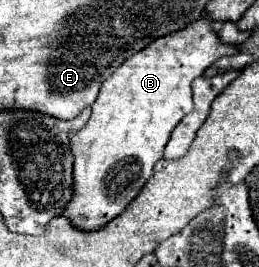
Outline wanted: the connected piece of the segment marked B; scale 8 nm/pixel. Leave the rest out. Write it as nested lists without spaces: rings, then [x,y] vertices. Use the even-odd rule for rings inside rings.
[[[204,17],[198,23],[192,23],[184,31],[176,31],[174,35],[166,35],[156,39],[136,55],[128,57],[114,75],[106,77],[100,87],[100,95],[92,105],[92,115],[86,125],[70,133],[70,149],[74,153],[74,189],[72,199],[62,211],[68,221],[80,231],[98,231],[106,227],[114,217],[118,217],[130,201],[140,193],[152,175],[154,163],[162,157],[164,147],[170,139],[172,129],[180,123],[180,119],[194,109],[190,83],[200,77],[216,59],[222,55],[234,55],[234,45],[224,45],[218,39],[218,33],[210,31],[210,19]]]

